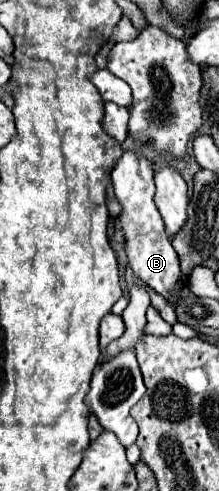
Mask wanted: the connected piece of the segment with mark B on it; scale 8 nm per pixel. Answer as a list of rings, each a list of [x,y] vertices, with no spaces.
[[[125,150],[117,168],[113,168],[111,178],[113,178],[113,186],[115,186],[115,196],[123,206],[119,222],[121,222],[123,234],[125,234],[125,252],[127,252],[131,270],[139,276],[139,280],[143,284],[157,290],[163,298],[177,300],[179,290],[181,290],[181,286],[177,282],[177,280],[181,280],[179,258],[171,246],[171,238],[165,234],[165,226],[159,216],[159,210],[153,204],[155,182],[153,182],[151,160],[145,158],[137,150]]]

